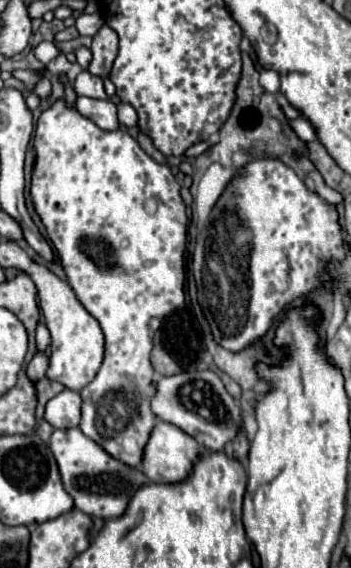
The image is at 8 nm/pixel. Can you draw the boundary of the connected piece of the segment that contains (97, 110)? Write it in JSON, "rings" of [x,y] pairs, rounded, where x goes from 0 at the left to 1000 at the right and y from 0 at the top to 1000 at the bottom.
{"rings":[[[228,169],[217,176],[217,190],[234,204],[256,208],[291,229],[336,229],[342,225],[330,187],[313,176],[268,176],[268,173]]]}

